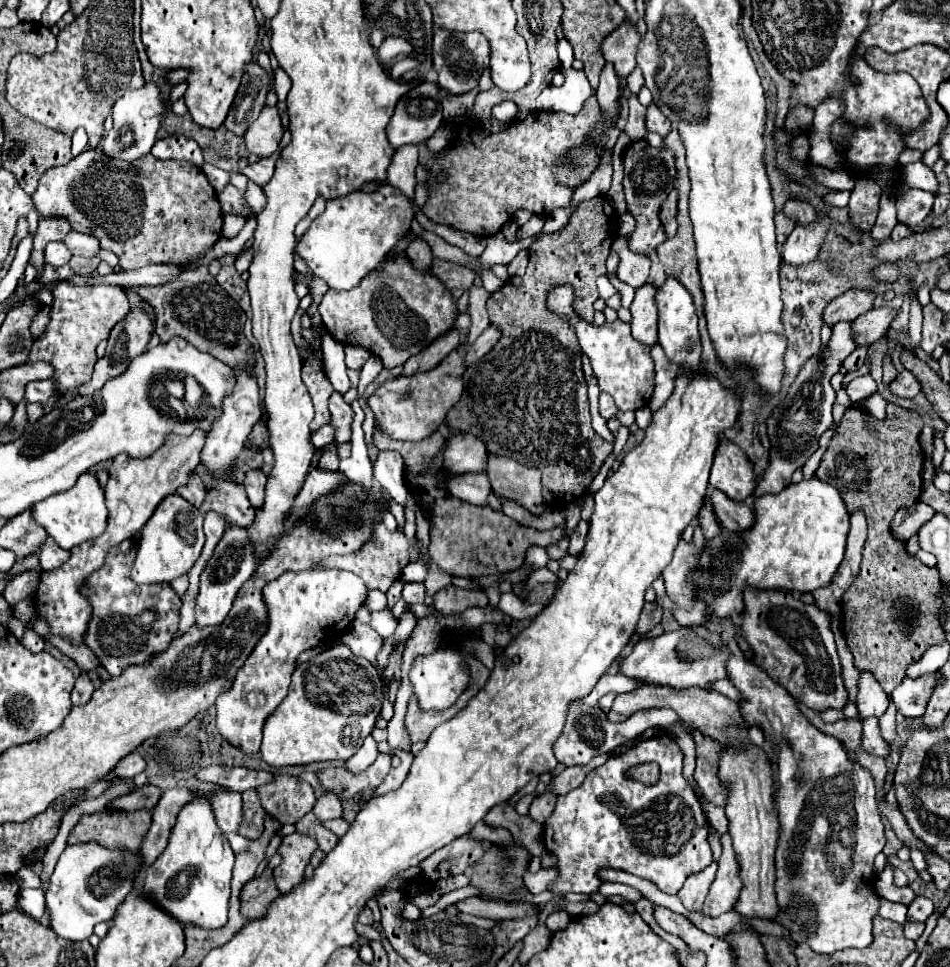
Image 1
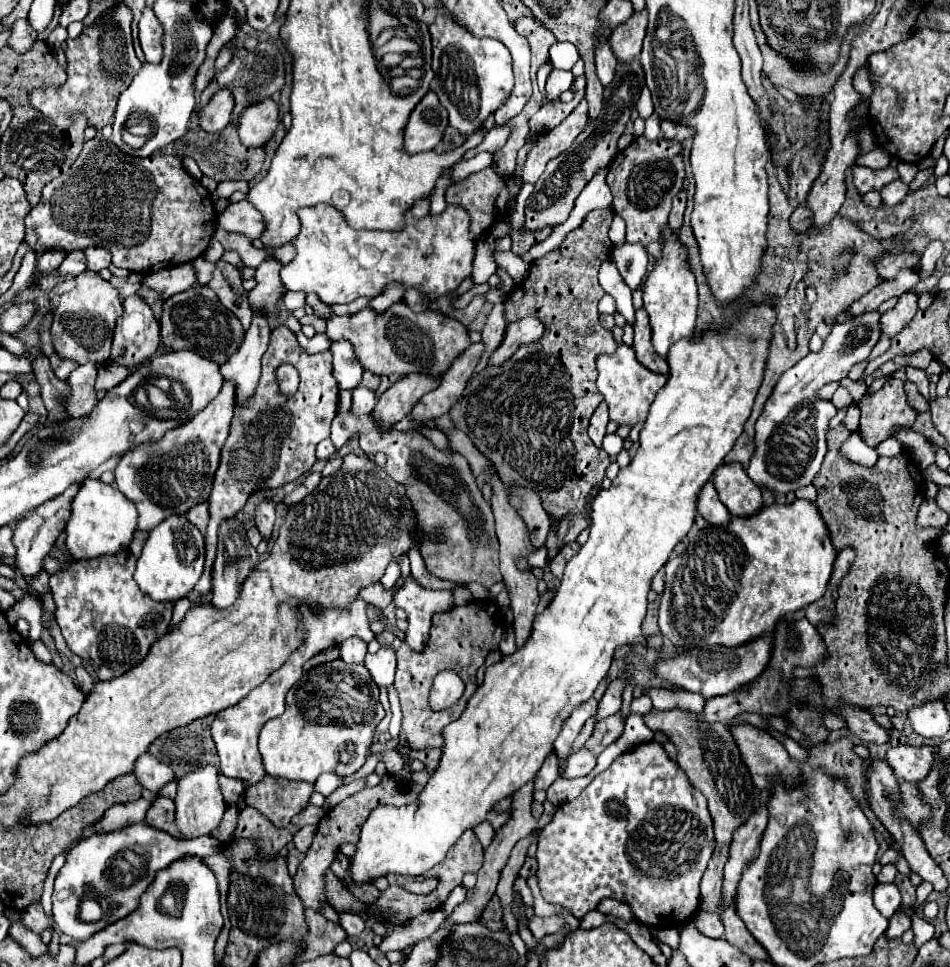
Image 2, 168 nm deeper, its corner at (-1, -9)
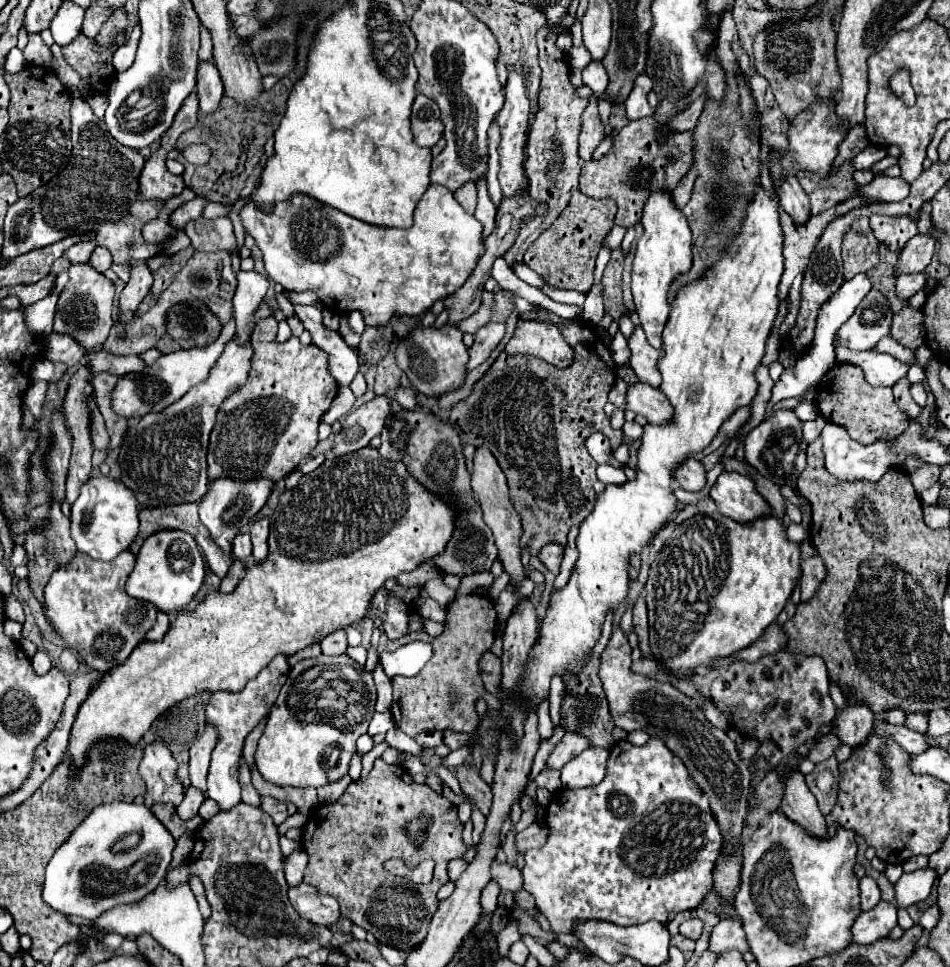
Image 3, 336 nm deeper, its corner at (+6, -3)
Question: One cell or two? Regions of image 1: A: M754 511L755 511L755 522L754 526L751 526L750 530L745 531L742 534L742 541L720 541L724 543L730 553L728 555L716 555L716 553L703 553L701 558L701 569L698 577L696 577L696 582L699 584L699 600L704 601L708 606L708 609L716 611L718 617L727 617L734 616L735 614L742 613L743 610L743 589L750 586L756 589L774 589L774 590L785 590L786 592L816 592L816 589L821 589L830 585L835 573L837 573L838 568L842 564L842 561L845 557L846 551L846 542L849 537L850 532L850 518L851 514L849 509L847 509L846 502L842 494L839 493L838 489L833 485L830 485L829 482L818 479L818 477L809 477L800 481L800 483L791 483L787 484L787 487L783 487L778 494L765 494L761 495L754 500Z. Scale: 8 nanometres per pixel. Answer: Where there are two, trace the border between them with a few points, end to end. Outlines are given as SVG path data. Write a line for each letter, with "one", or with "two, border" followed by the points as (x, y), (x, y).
A: one

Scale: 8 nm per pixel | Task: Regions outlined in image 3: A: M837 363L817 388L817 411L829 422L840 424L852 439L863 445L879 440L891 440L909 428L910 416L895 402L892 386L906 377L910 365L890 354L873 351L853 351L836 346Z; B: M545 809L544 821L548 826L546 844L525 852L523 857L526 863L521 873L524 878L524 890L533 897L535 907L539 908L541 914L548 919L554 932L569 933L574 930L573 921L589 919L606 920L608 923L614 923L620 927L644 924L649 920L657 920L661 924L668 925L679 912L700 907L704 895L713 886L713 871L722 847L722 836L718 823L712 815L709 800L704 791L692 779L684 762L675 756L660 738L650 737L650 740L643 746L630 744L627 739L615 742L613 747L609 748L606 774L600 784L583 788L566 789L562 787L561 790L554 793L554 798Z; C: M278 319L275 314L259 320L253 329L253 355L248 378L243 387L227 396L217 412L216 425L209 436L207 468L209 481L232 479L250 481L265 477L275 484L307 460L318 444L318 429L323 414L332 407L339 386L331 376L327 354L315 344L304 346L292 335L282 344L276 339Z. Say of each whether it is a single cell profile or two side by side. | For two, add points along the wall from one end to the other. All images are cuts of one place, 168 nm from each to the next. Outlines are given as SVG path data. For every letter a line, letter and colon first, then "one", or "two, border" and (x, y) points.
A: two, border (837, 363), (853, 363), (862, 370), (865, 379), (872, 385), (890, 387)
B: one
C: one

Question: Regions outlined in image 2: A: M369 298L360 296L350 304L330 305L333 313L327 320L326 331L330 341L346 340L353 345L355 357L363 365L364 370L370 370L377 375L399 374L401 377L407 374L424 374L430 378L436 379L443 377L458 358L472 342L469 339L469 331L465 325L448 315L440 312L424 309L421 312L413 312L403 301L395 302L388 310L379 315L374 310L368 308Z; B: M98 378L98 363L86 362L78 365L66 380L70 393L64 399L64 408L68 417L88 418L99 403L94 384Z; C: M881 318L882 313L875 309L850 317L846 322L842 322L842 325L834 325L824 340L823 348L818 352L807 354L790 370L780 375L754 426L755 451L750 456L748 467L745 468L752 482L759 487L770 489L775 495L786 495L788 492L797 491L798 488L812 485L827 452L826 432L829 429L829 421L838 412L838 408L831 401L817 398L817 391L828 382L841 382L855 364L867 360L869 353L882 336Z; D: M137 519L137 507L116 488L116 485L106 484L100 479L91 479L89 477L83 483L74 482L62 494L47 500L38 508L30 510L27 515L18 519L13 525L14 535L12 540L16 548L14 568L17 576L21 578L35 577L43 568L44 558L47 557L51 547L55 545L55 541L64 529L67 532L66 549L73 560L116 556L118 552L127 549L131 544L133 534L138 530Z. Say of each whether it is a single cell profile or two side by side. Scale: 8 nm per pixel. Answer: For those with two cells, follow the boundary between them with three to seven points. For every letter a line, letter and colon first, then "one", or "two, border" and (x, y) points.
A: two, border (367, 307), (350, 315), (334, 315)
B: one
C: one
D: two, border (82, 483), (71, 502), (70, 515), (65, 524), (66, 528)

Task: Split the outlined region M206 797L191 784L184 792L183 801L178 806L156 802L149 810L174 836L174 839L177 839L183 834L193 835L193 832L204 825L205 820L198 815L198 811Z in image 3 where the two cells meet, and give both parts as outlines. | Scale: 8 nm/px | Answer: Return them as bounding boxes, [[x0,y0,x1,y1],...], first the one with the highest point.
[[176,784,207,820],[152,802,205,839]]

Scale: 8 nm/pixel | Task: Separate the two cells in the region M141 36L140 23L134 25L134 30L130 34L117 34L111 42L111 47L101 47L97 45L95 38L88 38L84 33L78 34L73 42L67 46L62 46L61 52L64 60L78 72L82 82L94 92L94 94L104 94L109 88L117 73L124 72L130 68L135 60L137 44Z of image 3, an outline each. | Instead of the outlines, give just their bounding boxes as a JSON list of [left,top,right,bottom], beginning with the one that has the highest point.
[[112,23,141,73],[62,33,127,94]]

